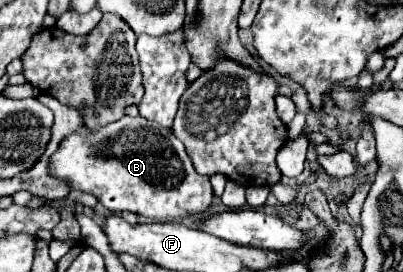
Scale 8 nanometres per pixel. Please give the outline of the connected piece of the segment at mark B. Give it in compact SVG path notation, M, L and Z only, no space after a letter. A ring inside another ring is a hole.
M123 116L121 120L101 126L97 130L87 130L87 126L81 126L77 134L65 136L57 152L49 160L49 174L53 174L53 178L61 178L63 182L67 182L71 190L93 194L111 212L119 214L123 210L129 210L135 214L143 214L147 218L155 218L157 222L167 222L177 216L203 212L213 198L209 176L197 174L191 158L185 152L183 142L179 142L179 138L171 130L159 126L157 122L149 122L141 116Z

